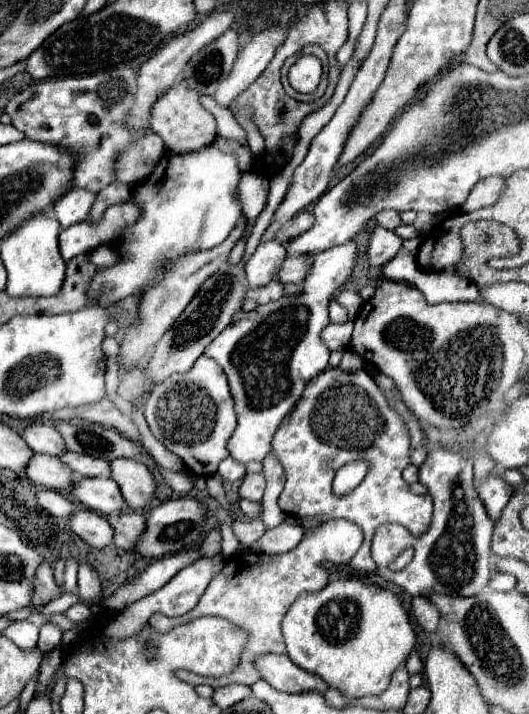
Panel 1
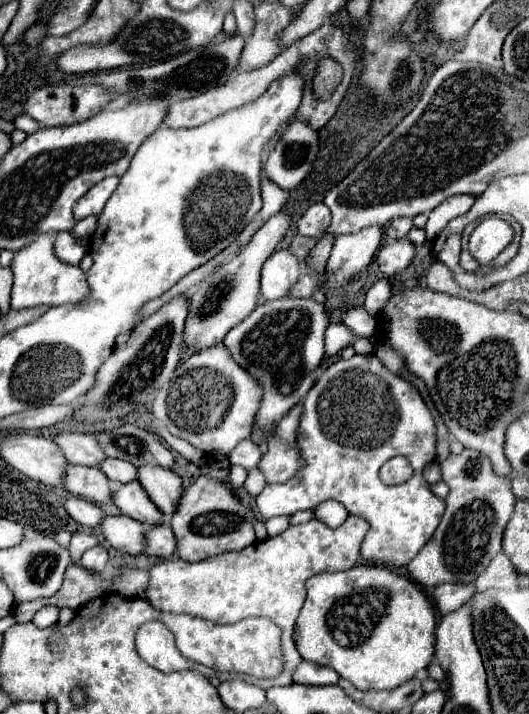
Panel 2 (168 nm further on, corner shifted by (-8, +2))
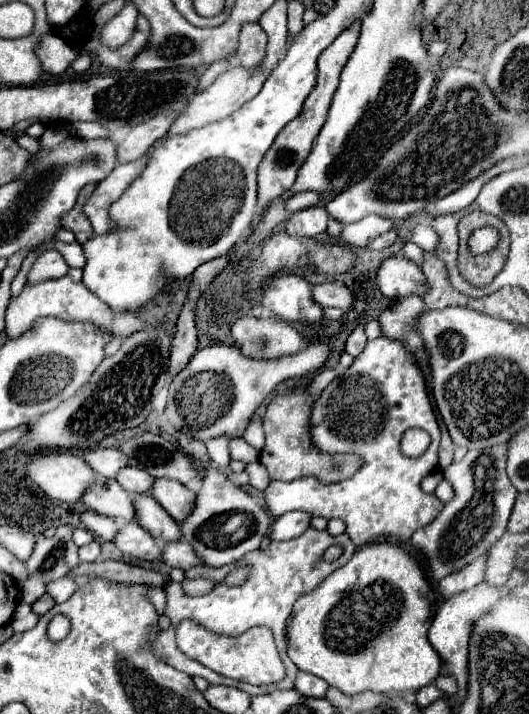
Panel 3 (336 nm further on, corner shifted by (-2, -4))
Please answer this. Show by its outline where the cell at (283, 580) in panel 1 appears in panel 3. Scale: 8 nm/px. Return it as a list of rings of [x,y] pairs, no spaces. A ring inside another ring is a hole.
[[[307,528],[299,538],[291,538],[291,540],[283,540],[283,542],[271,542],[271,546],[267,550],[255,550],[253,554],[243,556],[239,562],[231,564],[231,566],[221,566],[219,570],[211,568],[211,566],[197,566],[185,572],[187,580],[195,580],[195,578],[209,578],[213,582],[213,588],[209,594],[205,596],[187,596],[183,592],[183,586],[179,582],[169,580],[165,584],[165,592],[167,592],[167,616],[171,618],[171,628],[161,630],[159,636],[153,640],[153,652],[157,654],[157,658],[161,658],[163,662],[167,662],[169,666],[189,674],[189,676],[201,676],[205,678],[209,684],[225,684],[225,686],[233,686],[239,688],[243,692],[247,692],[249,696],[259,696],[259,694],[267,694],[273,690],[289,690],[293,688],[293,680],[297,674],[297,666],[293,664],[293,660],[287,656],[287,648],[285,648],[285,626],[287,626],[287,618],[291,616],[293,604],[297,602],[297,598],[301,598],[303,594],[315,590],[315,586],[319,586],[319,582],[323,582],[323,578],[327,578],[333,570],[337,570],[339,566],[347,564],[347,560],[355,554],[355,546],[349,540],[347,534],[341,536],[331,536],[327,530],[315,530],[315,528]],[[339,544],[343,546],[343,554],[335,560],[335,562],[323,562],[321,556],[323,552],[333,546]],[[247,566],[249,568],[249,576],[241,586],[227,586],[225,578],[229,572]],[[193,618],[195,622],[201,622],[203,626],[207,626],[213,632],[225,634],[225,636],[235,636],[235,634],[243,634],[253,626],[265,626],[273,632],[277,650],[281,654],[281,660],[287,668],[287,674],[281,682],[277,684],[269,684],[269,686],[253,686],[253,684],[245,684],[245,682],[237,682],[237,680],[229,680],[225,676],[219,676],[217,672],[201,666],[199,662],[187,658],[177,647],[175,630],[177,624],[181,620]]]

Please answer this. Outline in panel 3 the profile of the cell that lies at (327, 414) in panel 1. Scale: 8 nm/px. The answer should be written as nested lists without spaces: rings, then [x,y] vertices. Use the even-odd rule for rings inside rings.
[[[383,336],[367,342],[353,366],[343,370],[315,400],[311,436],[323,452],[359,454],[365,460],[363,468],[353,478],[327,486],[313,476],[293,482],[273,480],[265,490],[265,500],[273,518],[291,510],[305,510],[327,520],[341,518],[347,524],[349,538],[361,548],[375,538],[391,538],[407,544],[415,530],[429,524],[439,510],[443,510],[443,502],[435,494],[423,492],[419,486],[421,478],[437,468],[441,432],[427,394],[423,370],[403,342]],[[407,428],[427,428],[431,444],[425,454],[407,458],[401,452],[399,442]]]

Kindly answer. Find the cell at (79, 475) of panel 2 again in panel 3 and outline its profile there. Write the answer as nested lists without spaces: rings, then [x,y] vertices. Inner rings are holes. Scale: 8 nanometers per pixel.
[[[99,478],[93,488],[89,488],[81,502],[103,514],[103,516],[113,516],[113,518],[123,518],[127,522],[135,520],[135,502],[133,496],[129,500],[129,494],[115,482],[107,478]]]

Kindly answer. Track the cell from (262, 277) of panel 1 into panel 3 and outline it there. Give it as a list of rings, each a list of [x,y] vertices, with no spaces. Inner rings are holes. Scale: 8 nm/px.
[[[277,274],[269,282],[269,288],[263,292],[261,304],[267,310],[271,310],[273,314],[277,314],[281,320],[287,320],[287,322],[301,322],[303,326],[309,326],[309,324],[315,324],[315,322],[323,322],[323,308],[321,308],[321,304],[317,304],[313,300],[311,286],[303,278],[293,276],[293,274]]]

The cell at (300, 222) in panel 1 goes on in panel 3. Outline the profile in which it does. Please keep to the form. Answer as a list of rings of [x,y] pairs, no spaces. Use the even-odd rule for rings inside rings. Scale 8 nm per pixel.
[[[313,206],[307,210],[293,212],[285,222],[285,234],[289,236],[319,236],[327,230],[329,214],[321,206]]]

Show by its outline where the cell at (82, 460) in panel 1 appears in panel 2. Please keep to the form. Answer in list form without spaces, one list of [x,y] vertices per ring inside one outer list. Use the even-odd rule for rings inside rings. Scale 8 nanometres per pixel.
[[[107,458],[101,462],[99,468],[105,470],[105,476],[109,476],[109,480],[113,482],[131,482],[137,478],[137,468],[133,464],[127,464],[125,460]]]

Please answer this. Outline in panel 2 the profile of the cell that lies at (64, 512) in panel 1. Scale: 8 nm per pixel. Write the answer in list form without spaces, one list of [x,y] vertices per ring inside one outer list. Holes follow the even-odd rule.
[[[75,496],[65,498],[65,510],[75,522],[79,522],[85,528],[95,528],[103,518],[103,512],[97,504],[83,498],[75,498]]]

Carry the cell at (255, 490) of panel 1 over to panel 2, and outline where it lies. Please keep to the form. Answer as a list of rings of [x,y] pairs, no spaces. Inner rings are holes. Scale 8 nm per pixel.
[[[269,436],[269,452],[261,458],[259,470],[265,476],[267,484],[285,482],[301,468],[301,458],[297,446],[287,446]]]

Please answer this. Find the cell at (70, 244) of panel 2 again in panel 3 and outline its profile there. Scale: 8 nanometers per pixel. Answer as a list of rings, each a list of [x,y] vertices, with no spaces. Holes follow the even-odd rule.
[[[45,250],[37,256],[33,262],[29,274],[27,274],[27,284],[37,284],[41,280],[53,280],[65,276],[69,270],[65,258],[57,250]]]

